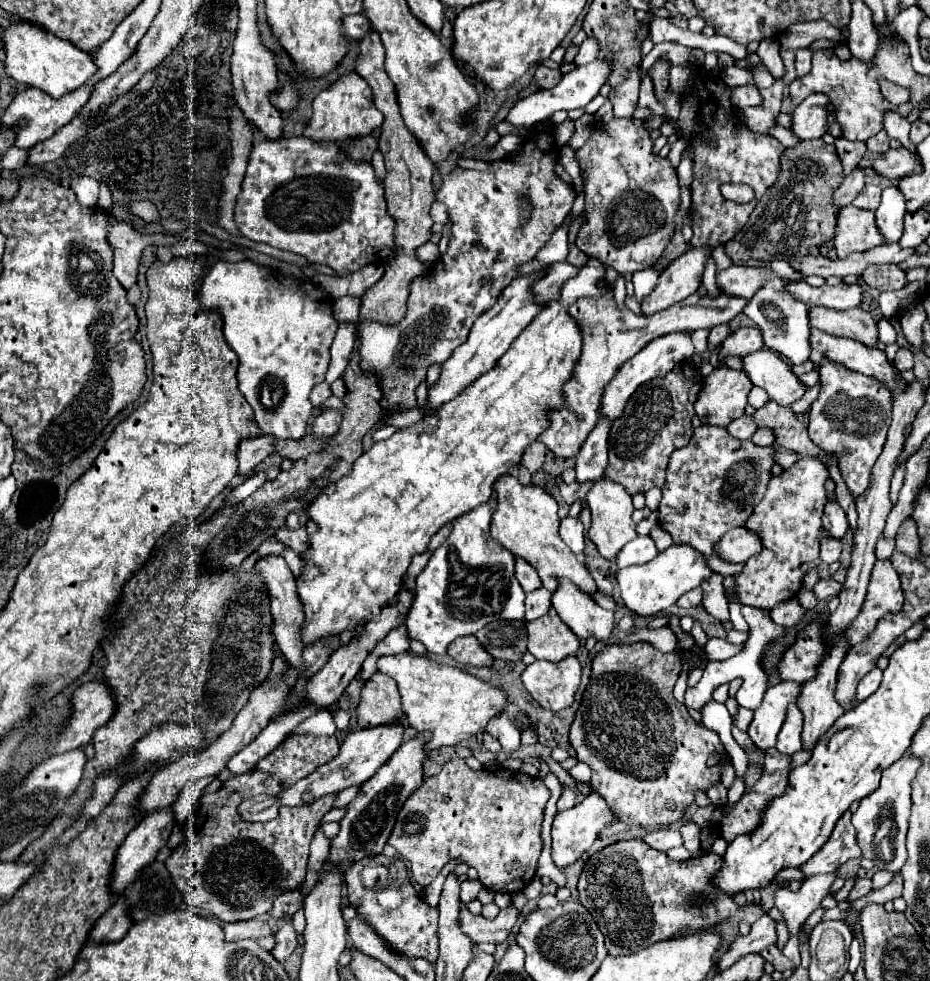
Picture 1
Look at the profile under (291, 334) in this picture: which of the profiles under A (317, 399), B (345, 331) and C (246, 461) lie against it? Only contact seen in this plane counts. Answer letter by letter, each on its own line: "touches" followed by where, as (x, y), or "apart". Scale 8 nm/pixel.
A: touches (311, 391)
B: touches (330, 348)
C: touches (270, 434)

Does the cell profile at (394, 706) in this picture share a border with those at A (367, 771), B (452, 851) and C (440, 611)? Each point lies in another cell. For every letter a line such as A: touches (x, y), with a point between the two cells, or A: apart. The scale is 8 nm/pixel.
A: touches (382, 723)
B: apart
C: apart

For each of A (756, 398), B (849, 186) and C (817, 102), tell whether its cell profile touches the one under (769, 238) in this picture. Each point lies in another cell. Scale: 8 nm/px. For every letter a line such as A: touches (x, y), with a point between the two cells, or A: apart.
A: apart
B: touches (835, 192)
C: touches (811, 139)

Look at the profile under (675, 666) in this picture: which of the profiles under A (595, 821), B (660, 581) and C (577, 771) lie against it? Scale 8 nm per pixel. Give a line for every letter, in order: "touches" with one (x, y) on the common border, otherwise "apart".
A: touches (607, 803)
B: apart
C: touches (590, 768)

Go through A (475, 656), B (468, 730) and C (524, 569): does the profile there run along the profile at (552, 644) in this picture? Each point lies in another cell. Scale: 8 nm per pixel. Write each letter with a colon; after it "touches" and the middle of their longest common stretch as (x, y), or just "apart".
A: apart
B: apart
C: apart

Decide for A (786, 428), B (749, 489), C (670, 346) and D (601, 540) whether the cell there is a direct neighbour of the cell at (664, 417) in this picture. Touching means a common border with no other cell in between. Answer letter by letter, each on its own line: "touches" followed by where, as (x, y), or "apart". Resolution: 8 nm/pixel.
A: apart
B: touches (672, 455)
C: touches (648, 381)
D: touches (621, 485)

